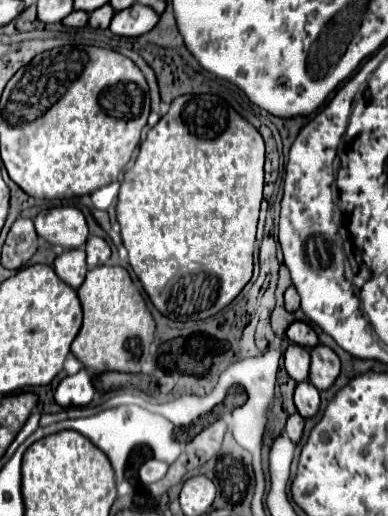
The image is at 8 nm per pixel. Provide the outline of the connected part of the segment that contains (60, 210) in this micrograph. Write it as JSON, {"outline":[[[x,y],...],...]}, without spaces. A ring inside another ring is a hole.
{"outline":[[[52,207],[38,213],[34,219],[36,233],[52,245],[66,249],[78,249],[86,243],[88,225],[80,209],[76,207]]]}

